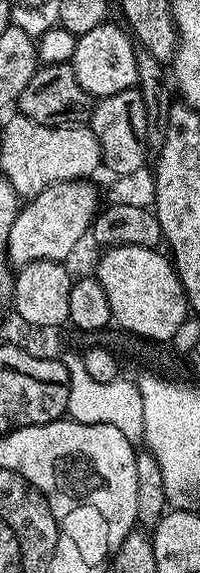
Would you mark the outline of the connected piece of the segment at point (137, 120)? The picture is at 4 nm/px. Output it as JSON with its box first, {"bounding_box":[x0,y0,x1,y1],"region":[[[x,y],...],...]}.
{"bounding_box":[88,88,151,176],"region":[[[128,88],[127,90],[123,90],[119,94],[111,94],[110,96],[102,96],[100,99],[96,101],[93,105],[93,113],[89,116],[88,128],[92,130],[95,134],[95,138],[99,142],[99,150],[101,151],[101,163],[107,169],[110,168],[111,171],[114,172],[117,176],[133,176],[137,171],[140,170],[141,167],[145,164],[145,159],[150,159],[151,156],[151,145],[149,142],[149,129],[151,127],[151,121],[147,118],[147,106],[143,106],[143,98],[141,97],[140,91],[137,88]]]}

